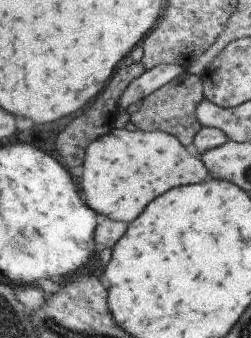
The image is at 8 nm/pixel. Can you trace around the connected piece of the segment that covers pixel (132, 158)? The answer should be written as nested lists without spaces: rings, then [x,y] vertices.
[[[115,127],[109,134],[94,140],[86,150],[85,163],[82,165],[81,188],[86,203],[96,210],[100,217],[109,217],[114,221],[133,223],[142,215],[145,206],[177,187],[196,185],[207,181],[210,172],[202,162],[201,156],[187,148],[177,136],[167,134],[163,129],[143,131],[126,130]]]

